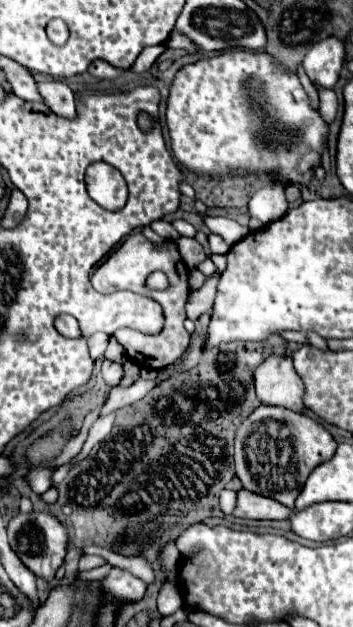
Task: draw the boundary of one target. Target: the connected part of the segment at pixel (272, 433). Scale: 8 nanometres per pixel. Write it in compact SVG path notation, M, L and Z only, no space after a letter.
M259 406L237 428L235 466L243 488L273 498L293 508L295 498L307 482L311 470L327 462L337 450L337 442L327 428L311 416L279 406Z

